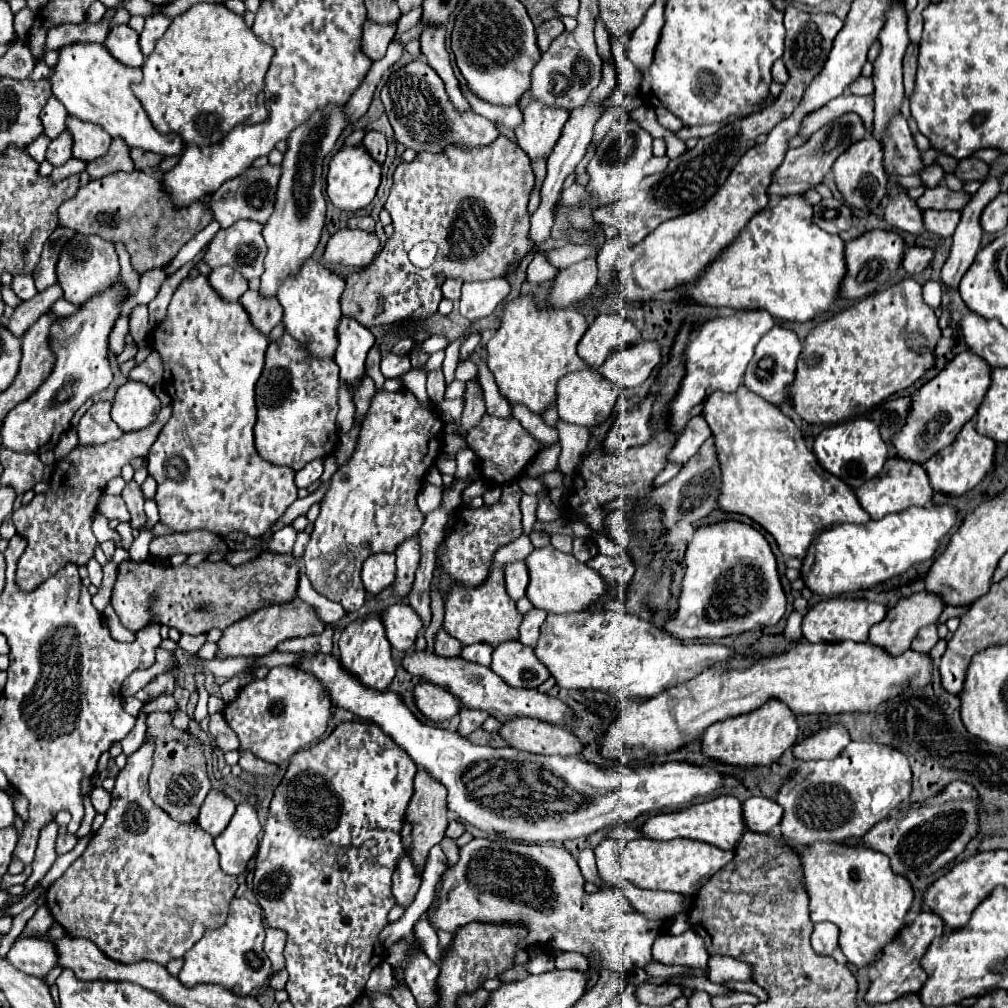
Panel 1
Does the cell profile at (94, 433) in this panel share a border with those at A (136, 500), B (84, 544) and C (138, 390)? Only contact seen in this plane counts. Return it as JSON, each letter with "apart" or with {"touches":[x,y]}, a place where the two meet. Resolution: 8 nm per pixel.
{"A":"apart","B":{"touches":[101,444]},"C":{"touches":[114,420]}}

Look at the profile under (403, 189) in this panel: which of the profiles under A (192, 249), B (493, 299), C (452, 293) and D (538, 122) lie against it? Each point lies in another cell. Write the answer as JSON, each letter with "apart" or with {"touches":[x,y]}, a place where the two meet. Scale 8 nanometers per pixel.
{"A":"apart","B":{"touches":[483,279]},"C":{"touches":[451,278]},"D":{"touches":[523,151]}}

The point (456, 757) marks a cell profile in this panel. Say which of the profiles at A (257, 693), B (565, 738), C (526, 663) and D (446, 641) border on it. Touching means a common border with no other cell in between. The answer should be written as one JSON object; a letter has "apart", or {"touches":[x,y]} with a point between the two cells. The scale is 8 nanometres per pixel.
{"A":{"touches":[318,679]},"B":{"touches":[541,754]},"C":"apart","D":"apart"}

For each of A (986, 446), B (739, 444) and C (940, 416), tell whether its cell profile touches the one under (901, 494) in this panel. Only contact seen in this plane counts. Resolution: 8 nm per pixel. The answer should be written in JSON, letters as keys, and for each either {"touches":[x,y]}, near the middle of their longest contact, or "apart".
{"A":{"touches":[928,478]},"B":{"touches":[861,505]},"C":{"touches":[909,460]}}

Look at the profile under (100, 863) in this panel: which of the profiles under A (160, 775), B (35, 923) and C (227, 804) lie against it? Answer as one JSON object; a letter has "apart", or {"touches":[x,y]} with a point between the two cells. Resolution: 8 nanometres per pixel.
{"A":{"touches":[150,796]},"B":{"touches":[50,913]},"C":{"touches":[205,830]}}

